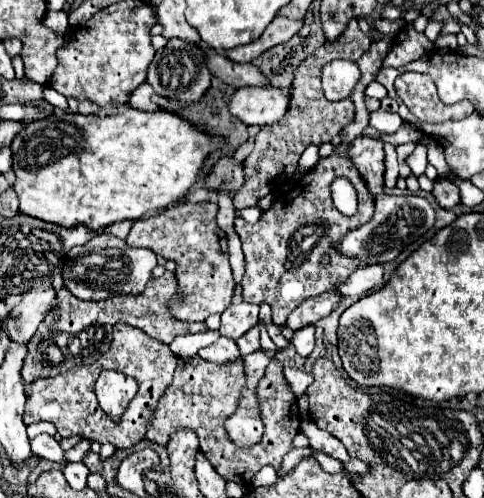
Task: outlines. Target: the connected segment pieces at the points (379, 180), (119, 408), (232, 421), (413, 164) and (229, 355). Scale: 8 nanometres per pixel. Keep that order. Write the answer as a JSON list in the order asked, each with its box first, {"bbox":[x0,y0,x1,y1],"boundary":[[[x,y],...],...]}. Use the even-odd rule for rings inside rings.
[{"bbox":[346,137,384,197],"boundary":[[[358,137],[350,141],[346,157],[356,165],[358,173],[364,177],[372,197],[384,193],[384,151],[382,143],[372,137]]]},{"bbox":[94,371,138,421],"boundary":[[[104,371],[104,373],[100,373],[100,377],[96,381],[94,393],[96,393],[98,405],[104,409],[104,413],[108,417],[112,417],[114,421],[118,421],[120,415],[130,405],[132,397],[136,397],[138,385],[132,377],[124,377],[118,371]]]},{"bbox":[226,399,264,447],"boundary":[[[240,399],[236,413],[226,421],[226,433],[238,447],[252,447],[262,441],[264,425],[258,399]]]},{"bbox":[408,145,428,175],"boundary":[[[416,145],[414,153],[408,157],[408,165],[412,169],[414,175],[422,175],[426,171],[426,165],[428,165],[428,159],[426,159],[426,145]]]},{"bbox":[198,337,240,365],"boundary":[[[220,337],[216,343],[208,345],[198,351],[198,355],[204,361],[216,363],[216,365],[224,365],[224,363],[232,363],[236,359],[240,359],[240,351],[236,347],[236,341],[230,341],[228,337]]]}]

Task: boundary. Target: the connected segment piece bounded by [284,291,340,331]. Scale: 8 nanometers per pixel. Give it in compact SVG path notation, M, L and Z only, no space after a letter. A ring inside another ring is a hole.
M328 291L328 293L322 293L322 295L316 295L308 301L302 301L290 315L288 315L288 321L286 321L286 329L288 331L298 331L306 325L314 325L318 323L322 317L328 317L336 305L340 301L340 295L334 293L334 291Z

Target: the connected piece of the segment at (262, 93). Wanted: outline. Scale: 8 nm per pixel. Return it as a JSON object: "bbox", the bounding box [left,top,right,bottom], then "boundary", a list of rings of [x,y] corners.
{"bbox":[228,87,290,127],"boundary":[[[240,87],[236,89],[232,95],[230,95],[230,103],[228,103],[228,111],[230,115],[238,117],[242,123],[246,125],[258,125],[258,127],[264,127],[264,125],[270,125],[274,121],[280,121],[288,109],[288,101],[290,97],[283,95],[279,88],[276,87]]]}

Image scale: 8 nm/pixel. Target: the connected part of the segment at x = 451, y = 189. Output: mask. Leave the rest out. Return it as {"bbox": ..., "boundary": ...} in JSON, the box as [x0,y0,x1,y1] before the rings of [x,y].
{"bbox":[432,179,460,209],"boundary":[[[438,179],[434,181],[434,189],[432,189],[434,199],[438,201],[440,207],[444,209],[452,209],[460,203],[460,195],[458,195],[458,187],[452,181],[446,179]]]}

